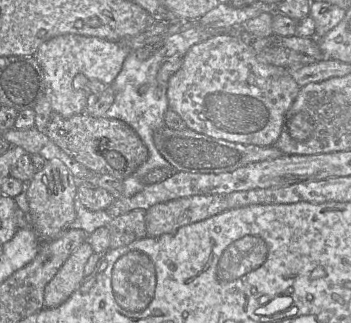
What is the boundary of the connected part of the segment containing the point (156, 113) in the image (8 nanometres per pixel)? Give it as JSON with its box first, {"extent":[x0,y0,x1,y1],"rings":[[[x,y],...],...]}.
{"extent":[106,24,222,197],"rings":[[[189,24],[182,31],[165,38],[146,60],[138,59],[135,49],[132,49],[125,59],[121,71],[110,85],[114,90],[115,98],[106,117],[119,119],[132,127],[147,147],[149,157],[132,176],[123,180],[122,192],[113,193],[115,197],[121,195],[131,197],[137,194],[147,186],[142,178],[148,172],[155,168],[171,168],[170,163],[162,157],[153,141],[154,132],[165,126],[164,116],[169,109],[167,97],[169,79],[180,69],[186,53],[192,46],[220,34],[222,31],[213,31],[213,29]]]}

